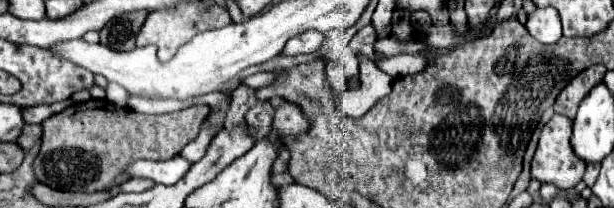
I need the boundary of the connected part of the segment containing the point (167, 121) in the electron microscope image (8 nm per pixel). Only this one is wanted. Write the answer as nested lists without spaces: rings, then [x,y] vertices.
[[[109,100],[73,104],[43,122],[41,152],[33,168],[39,182],[55,190],[97,192],[111,186],[137,160],[169,160],[177,156],[197,138],[207,114],[209,106],[205,104],[159,116],[119,108]]]

